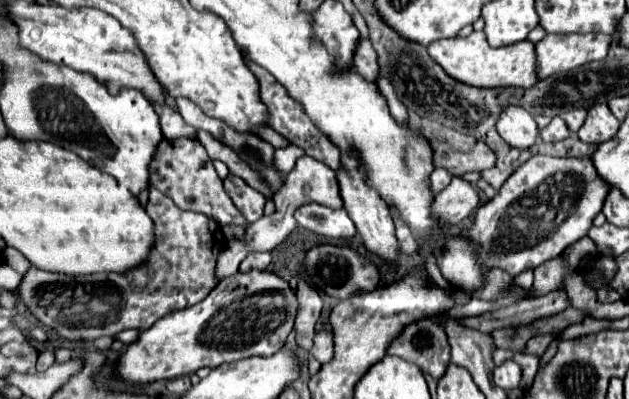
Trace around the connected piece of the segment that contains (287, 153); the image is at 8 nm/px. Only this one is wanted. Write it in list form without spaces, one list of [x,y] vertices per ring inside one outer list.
[[[288,145],[284,149],[276,149],[274,151],[274,165],[276,165],[276,169],[280,169],[280,173],[286,175],[288,171],[294,169],[296,159],[302,157],[302,155],[304,155],[304,151],[300,147],[296,147],[296,145]]]

